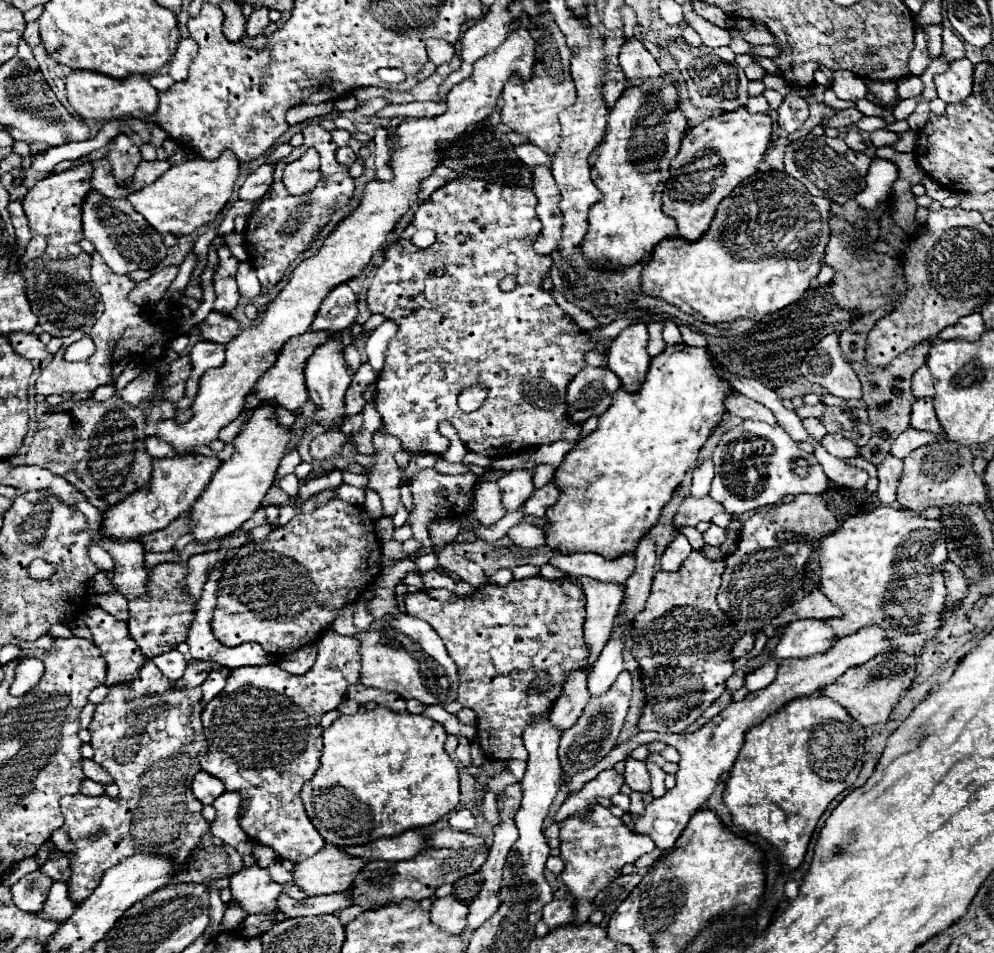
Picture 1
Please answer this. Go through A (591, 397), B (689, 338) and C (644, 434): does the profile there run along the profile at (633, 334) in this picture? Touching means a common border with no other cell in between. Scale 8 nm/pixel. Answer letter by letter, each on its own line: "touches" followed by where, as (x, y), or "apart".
A: touches (617, 376)
B: apart
C: touches (642, 380)

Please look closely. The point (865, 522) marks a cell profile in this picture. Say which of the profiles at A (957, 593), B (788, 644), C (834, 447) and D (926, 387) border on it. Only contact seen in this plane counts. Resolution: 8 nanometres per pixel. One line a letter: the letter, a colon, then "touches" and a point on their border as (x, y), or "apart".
A: touches (945, 586)
B: touches (831, 628)
C: apart
D: apart

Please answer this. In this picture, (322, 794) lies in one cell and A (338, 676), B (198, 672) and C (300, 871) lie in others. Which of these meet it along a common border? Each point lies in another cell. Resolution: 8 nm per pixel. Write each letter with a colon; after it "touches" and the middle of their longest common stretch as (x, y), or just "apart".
A: touches (302, 786)
B: apart
C: touches (335, 845)

